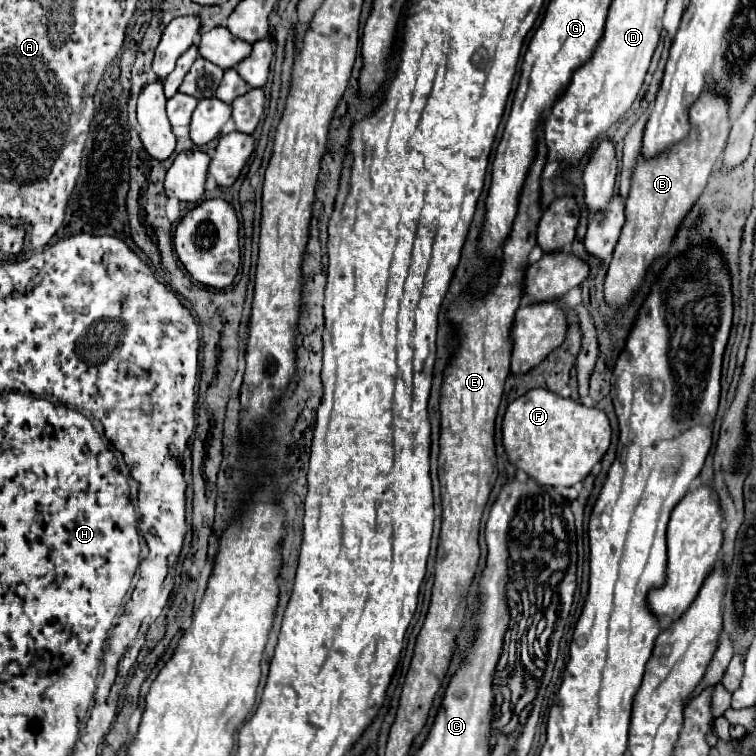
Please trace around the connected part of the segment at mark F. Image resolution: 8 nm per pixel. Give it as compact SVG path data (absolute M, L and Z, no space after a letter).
M532 389L512 401L506 409L504 447L514 467L542 485L572 487L586 479L592 467L610 447L610 423L604 411L584 407L574 399L564 399L548 389Z

